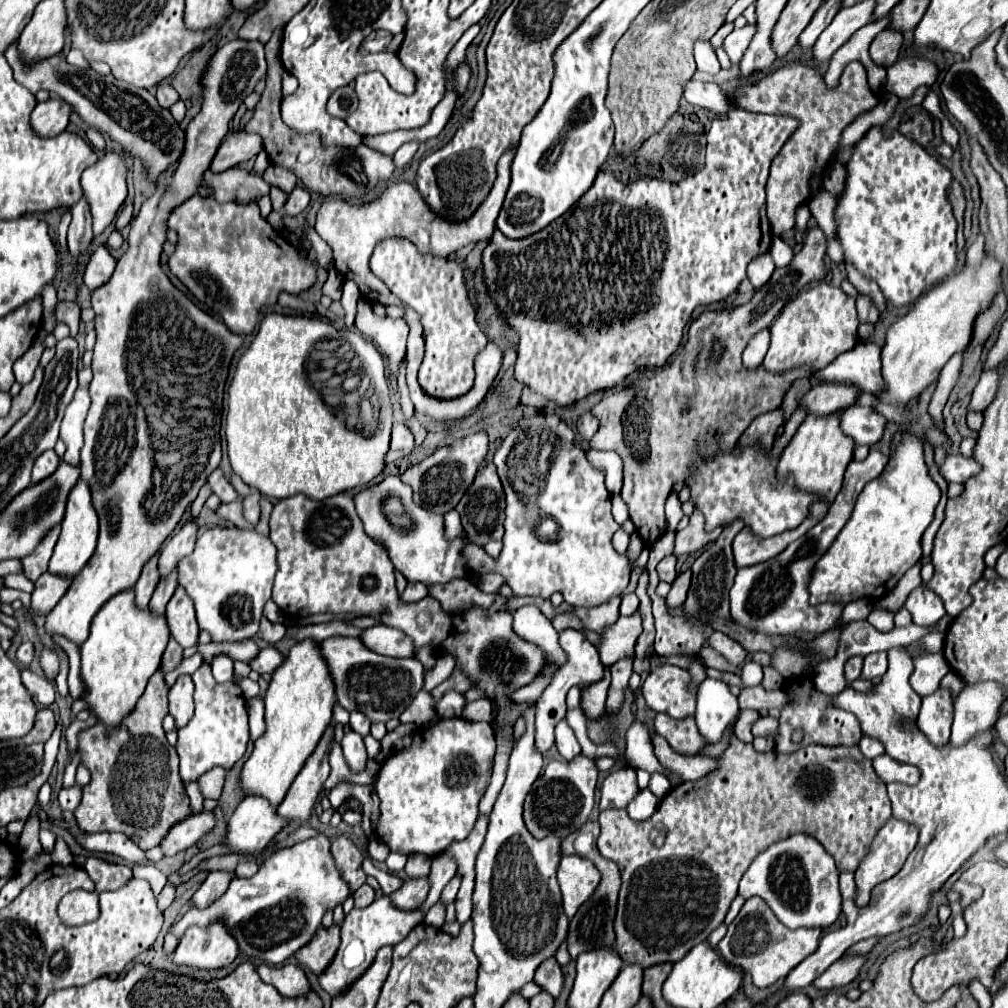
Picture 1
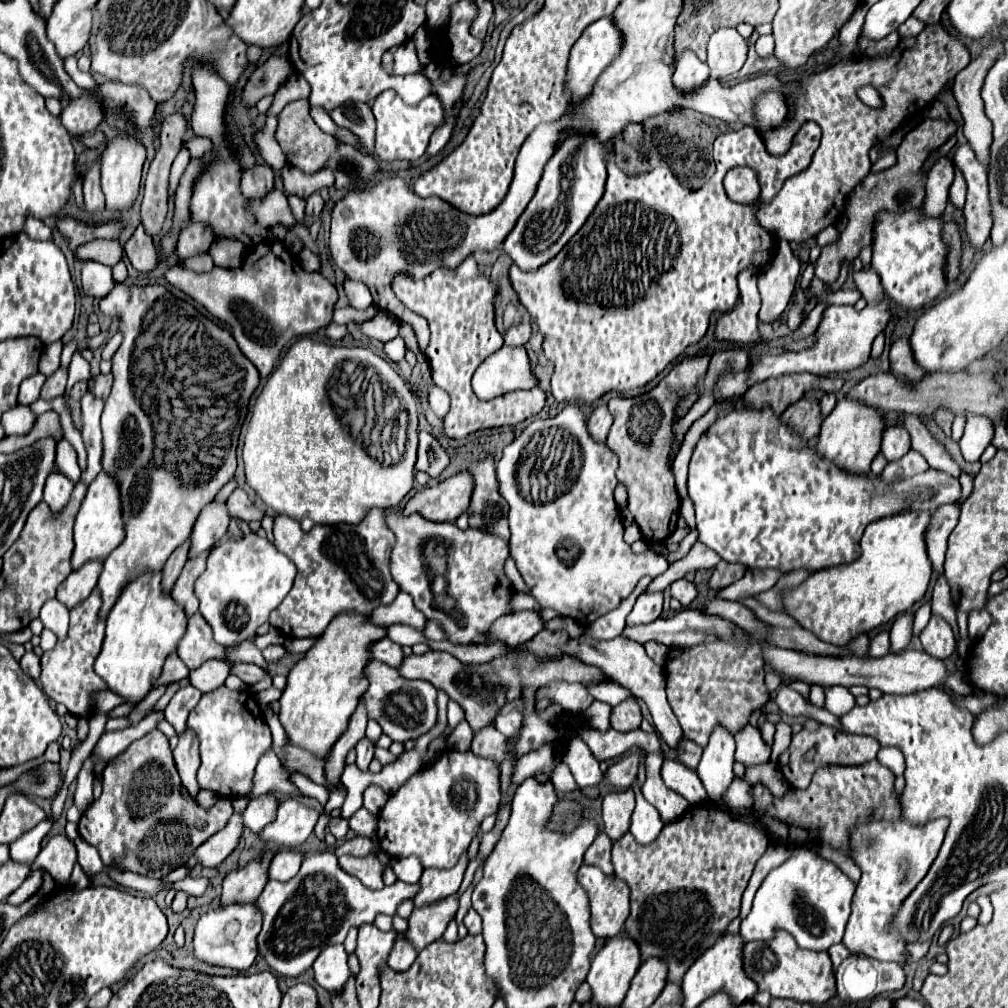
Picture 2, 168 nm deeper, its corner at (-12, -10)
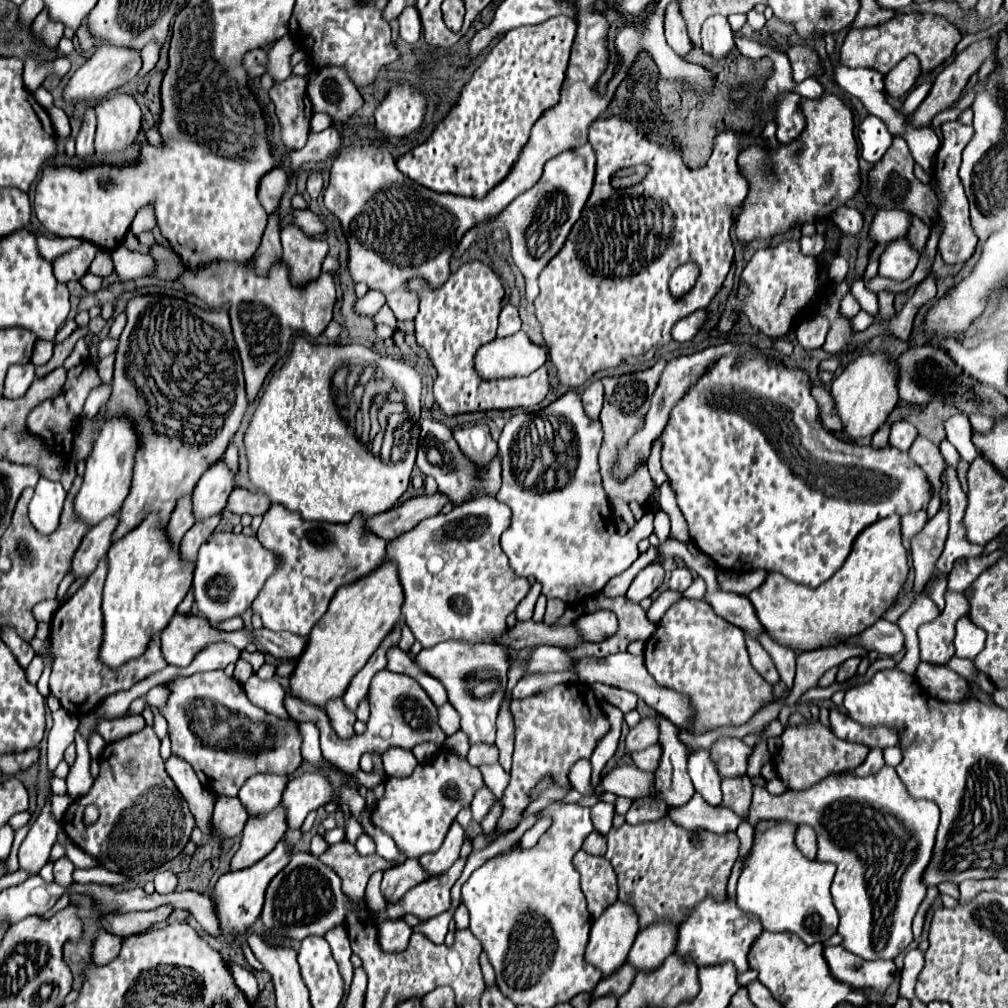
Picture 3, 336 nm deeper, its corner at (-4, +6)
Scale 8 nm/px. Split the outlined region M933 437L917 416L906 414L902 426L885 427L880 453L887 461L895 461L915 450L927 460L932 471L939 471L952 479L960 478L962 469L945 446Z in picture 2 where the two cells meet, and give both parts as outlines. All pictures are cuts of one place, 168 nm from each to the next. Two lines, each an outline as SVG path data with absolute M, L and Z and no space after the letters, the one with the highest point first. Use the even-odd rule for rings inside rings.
M904 415L904 428L910 432L912 450L920 452L932 471L939 471L952 479L960 478L962 469L940 442L935 440L917 416Z
M904 426L885 427L880 453L887 461L903 459L912 450L911 435Z

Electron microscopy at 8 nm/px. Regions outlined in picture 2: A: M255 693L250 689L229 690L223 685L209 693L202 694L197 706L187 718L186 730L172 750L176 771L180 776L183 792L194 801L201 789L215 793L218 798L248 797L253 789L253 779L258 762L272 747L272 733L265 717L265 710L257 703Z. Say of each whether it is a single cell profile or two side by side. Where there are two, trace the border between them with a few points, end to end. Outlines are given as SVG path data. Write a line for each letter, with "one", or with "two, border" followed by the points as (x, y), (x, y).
A: two, border (186, 729), (195, 736), (198, 744), (199, 766), (196, 771), (196, 780), (201, 788)

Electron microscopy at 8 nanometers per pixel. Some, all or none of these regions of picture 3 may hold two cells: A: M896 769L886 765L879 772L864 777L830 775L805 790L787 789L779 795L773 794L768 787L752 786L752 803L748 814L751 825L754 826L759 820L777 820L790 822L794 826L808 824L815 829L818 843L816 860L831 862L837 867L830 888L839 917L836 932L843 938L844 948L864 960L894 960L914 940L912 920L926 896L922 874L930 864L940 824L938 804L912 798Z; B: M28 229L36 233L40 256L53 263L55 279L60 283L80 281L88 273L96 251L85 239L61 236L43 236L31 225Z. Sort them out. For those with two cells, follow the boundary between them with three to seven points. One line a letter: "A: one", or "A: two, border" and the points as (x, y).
A: one
B: two, border (86, 243), (66, 251), (51, 260)

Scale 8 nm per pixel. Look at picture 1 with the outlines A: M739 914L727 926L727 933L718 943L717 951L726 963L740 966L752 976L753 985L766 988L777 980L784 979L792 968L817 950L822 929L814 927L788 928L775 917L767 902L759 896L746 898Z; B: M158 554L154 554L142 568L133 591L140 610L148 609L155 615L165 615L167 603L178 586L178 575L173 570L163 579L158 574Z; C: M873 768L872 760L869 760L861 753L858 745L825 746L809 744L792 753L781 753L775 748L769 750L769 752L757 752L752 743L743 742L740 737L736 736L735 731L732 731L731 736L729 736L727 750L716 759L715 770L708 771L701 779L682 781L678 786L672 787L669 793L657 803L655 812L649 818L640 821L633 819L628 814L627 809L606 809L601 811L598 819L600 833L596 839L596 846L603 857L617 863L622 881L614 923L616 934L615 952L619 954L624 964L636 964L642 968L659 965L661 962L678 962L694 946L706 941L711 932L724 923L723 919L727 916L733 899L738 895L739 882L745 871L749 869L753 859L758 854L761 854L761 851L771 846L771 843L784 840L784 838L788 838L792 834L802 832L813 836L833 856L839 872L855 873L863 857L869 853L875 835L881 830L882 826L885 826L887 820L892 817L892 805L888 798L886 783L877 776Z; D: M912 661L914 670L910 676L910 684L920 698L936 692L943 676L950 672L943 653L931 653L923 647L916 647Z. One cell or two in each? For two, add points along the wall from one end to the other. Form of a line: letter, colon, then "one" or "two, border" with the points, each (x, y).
A: one
B: two, border (160, 579), (150, 595), (148, 608)
C: one
D: one

